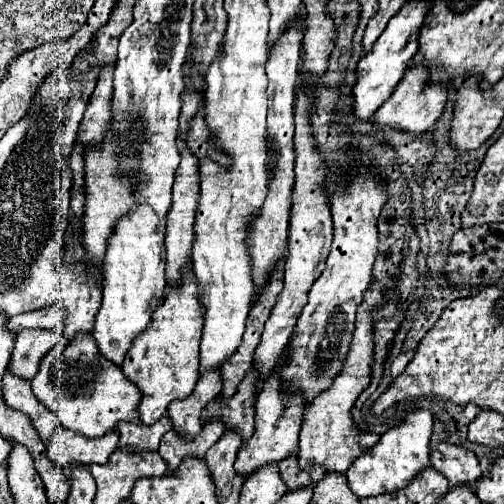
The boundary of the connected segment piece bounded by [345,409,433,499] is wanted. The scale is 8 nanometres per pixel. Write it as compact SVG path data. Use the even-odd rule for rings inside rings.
M419 409L409 413L401 425L383 433L379 443L371 447L367 453L363 453L359 459L355 459L351 469L345 473L351 491L359 499L367 499L407 487L423 469L431 465L431 449L429 449L431 429L433 429L433 415L425 409Z

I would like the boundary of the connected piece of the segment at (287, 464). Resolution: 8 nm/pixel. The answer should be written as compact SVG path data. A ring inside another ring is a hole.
M287 457L287 461L281 461L279 463L279 473L281 473L281 479L285 481L289 491L295 491L295 489L311 485L311 477L309 477L307 471L299 469L297 457Z

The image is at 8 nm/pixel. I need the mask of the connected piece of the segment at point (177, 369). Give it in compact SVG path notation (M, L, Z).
M189 269L187 273L183 273L183 281L177 289L165 289L163 301L159 303L151 325L145 329L145 333L139 333L135 337L121 365L123 375L133 381L143 395L137 407L141 423L153 425L165 415L171 401L187 399L193 393L197 383L201 329L203 307L197 301L197 281Z

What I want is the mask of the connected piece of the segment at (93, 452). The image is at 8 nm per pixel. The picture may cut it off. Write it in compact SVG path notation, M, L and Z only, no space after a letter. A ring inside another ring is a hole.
M57 427L47 449L49 457L57 463L63 475L71 477L71 469L75 465L91 465L91 463L105 465L109 461L109 455L117 449L117 441L119 441L117 431L107 433L107 437L87 439L69 429Z

